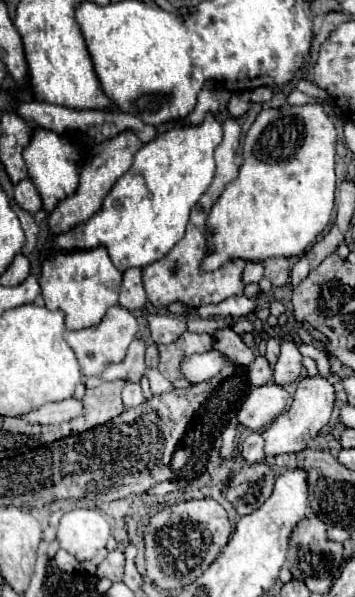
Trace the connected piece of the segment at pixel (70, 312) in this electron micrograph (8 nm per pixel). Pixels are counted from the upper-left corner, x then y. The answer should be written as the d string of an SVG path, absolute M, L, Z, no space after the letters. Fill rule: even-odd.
M100 246L94 250L86 252L60 252L48 258L42 266L42 276L40 276L40 286L42 286L42 296L46 302L48 310L62 310L66 314L66 328L68 330L82 330L90 328L102 322L106 316L108 308L118 304L118 292L120 292L120 282L122 282L122 272L112 264L108 252Z

